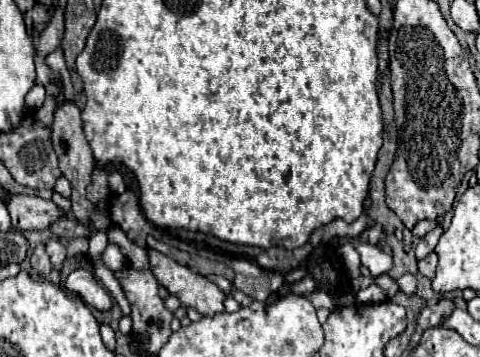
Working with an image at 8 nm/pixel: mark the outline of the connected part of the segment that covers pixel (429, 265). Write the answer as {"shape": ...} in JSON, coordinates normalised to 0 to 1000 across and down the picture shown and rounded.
{"shape":[[[896,709],[892,720],[883,720],[883,725],[875,725],[875,731],[871,731],[871,754],[875,754],[875,765],[879,765],[883,776],[900,782],[900,776],[904,776],[904,765],[908,765],[908,737],[913,737],[908,709]]]}

